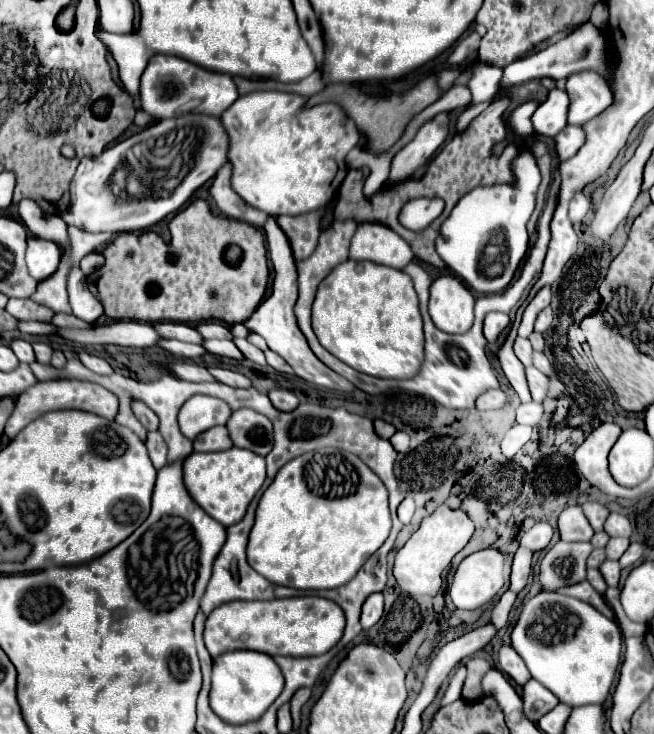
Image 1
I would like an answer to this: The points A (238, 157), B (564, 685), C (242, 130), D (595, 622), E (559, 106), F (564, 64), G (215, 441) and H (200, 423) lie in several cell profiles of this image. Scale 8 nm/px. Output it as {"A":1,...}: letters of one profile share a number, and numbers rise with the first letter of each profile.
{"A":1,"B":2,"C":1,"D":2,"E":3,"F":4,"G":5,"H":6}

